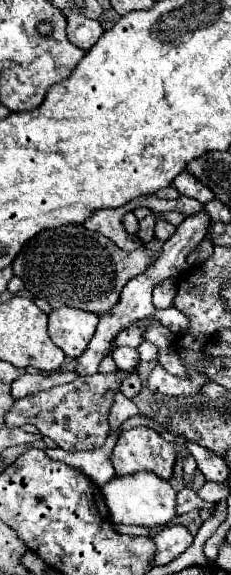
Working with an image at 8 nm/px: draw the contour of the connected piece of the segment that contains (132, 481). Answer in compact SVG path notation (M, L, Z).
M140 470L138 474L114 476L110 482L102 486L106 506L110 510L110 518L114 524L136 524L136 526L166 526L174 516L176 506L176 492L174 488L160 476L148 470Z

